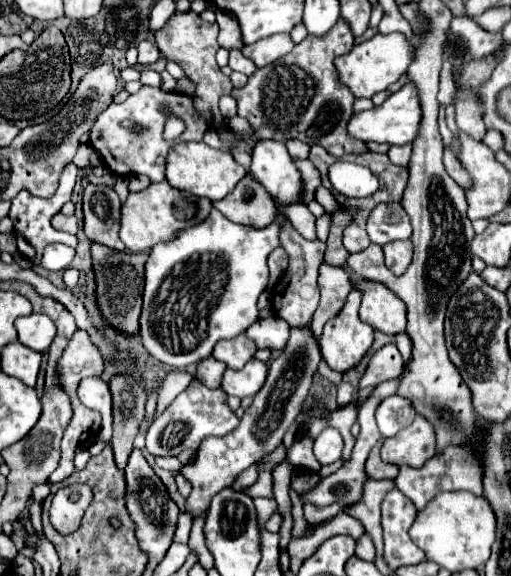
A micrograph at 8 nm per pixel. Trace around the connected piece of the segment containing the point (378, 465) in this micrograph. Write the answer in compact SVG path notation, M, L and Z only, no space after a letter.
M377 444L377 446L371 450L371 454L369 454L367 462L365 462L365 472L367 472L369 478L375 478L375 480L383 480L383 478L391 478L391 480L393 480L393 478L397 476L399 468L393 466L393 464L385 464L385 462L379 458L379 448L381 448L381 444Z

